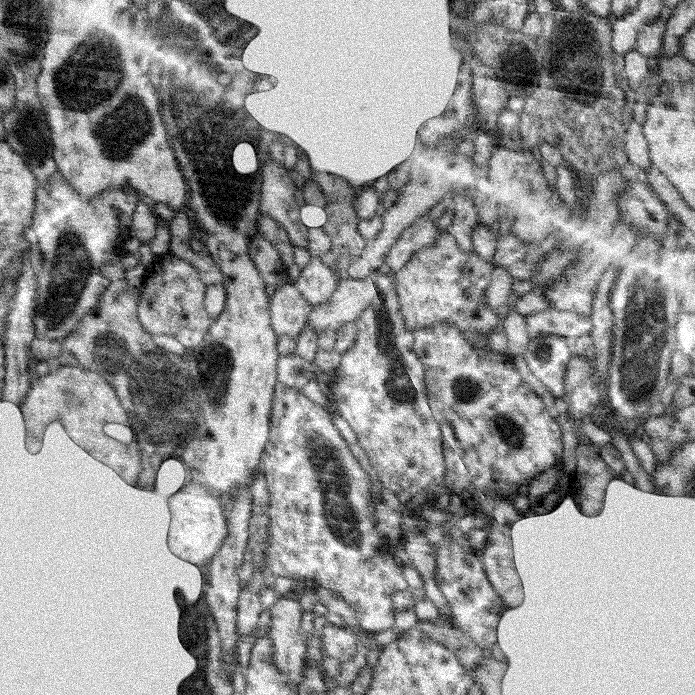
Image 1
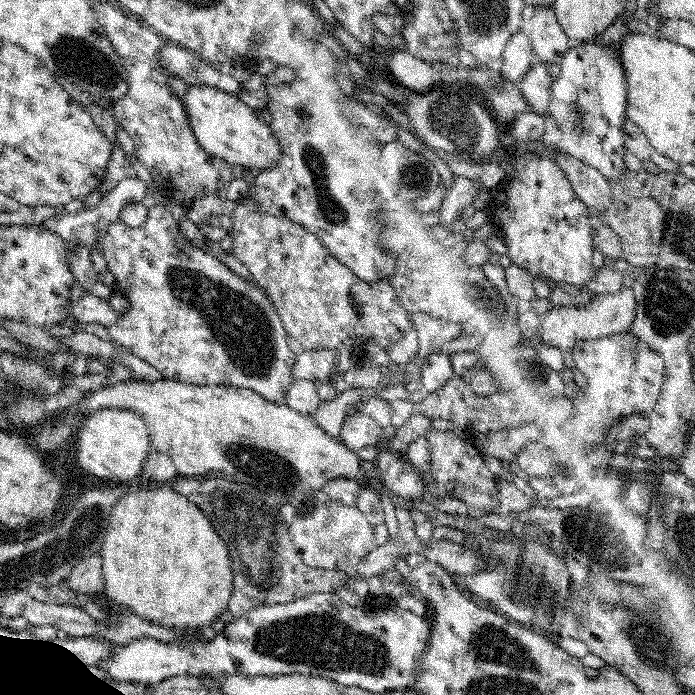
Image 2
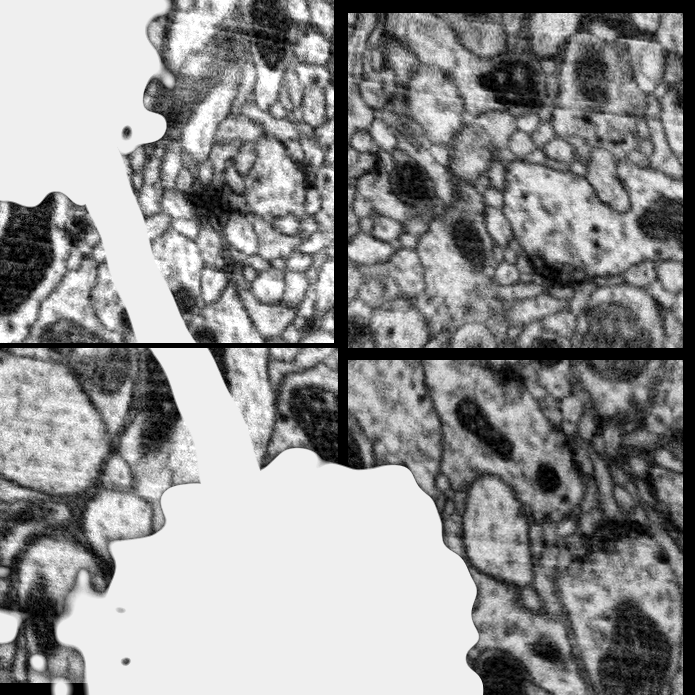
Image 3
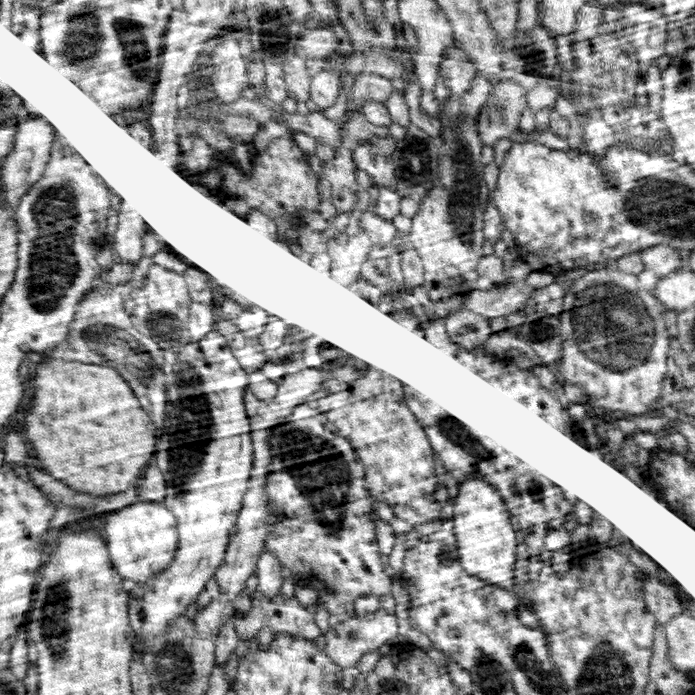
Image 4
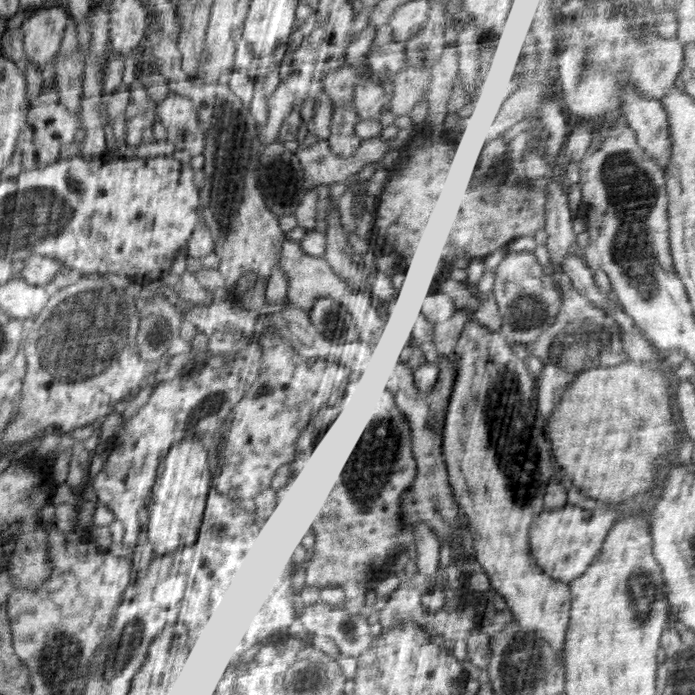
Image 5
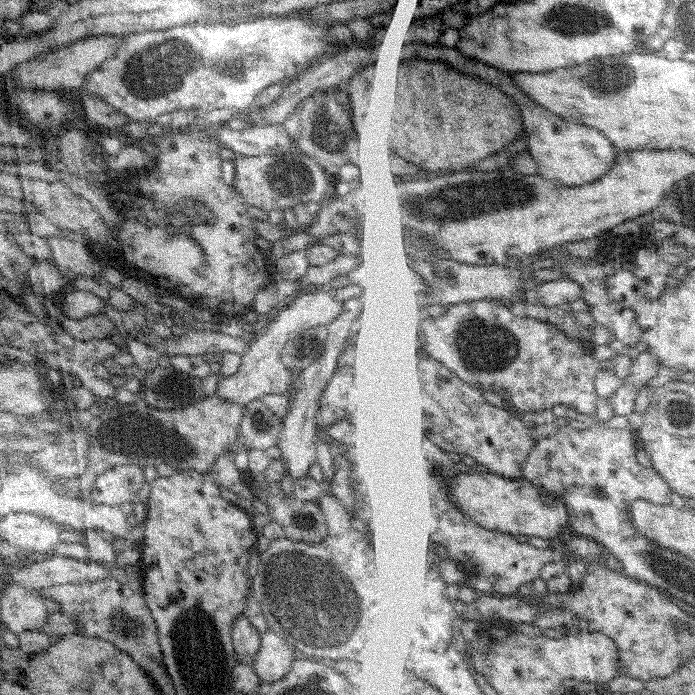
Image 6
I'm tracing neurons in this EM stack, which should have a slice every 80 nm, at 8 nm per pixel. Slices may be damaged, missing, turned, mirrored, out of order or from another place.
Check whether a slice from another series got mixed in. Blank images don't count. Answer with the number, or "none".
none

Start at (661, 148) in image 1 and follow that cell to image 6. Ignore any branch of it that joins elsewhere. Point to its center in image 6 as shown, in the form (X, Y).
(87, 687)

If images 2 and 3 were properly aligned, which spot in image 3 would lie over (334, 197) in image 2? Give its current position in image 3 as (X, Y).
(480, 414)

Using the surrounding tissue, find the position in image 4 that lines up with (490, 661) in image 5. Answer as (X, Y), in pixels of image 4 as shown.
(208, 669)

